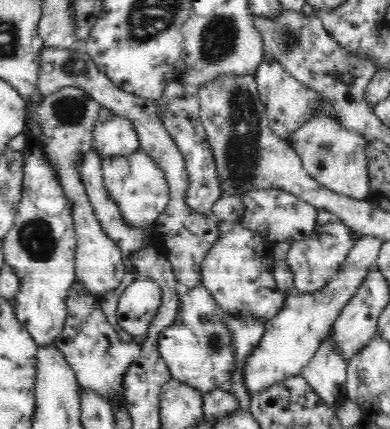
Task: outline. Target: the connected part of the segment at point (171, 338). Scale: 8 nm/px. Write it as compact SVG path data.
M200 283L180 297L176 320L167 326L158 339L159 353L168 365L172 379L210 394L214 387L227 385L237 366L232 331L226 325L224 311L211 292Z

